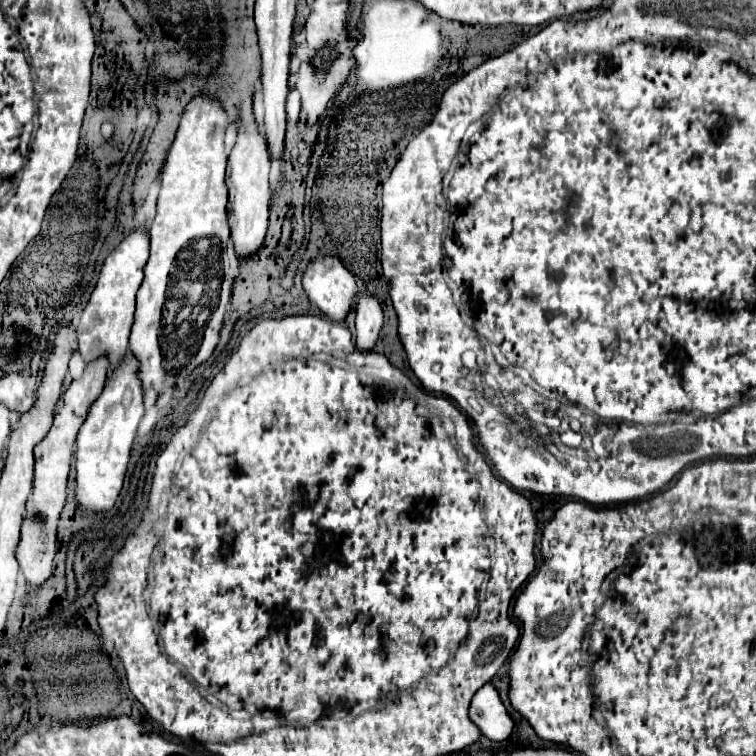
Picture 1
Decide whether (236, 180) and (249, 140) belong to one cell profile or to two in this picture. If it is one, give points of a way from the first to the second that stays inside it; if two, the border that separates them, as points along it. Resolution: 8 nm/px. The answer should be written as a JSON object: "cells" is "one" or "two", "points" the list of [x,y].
{"cells":"one","points":[[252,161]]}

